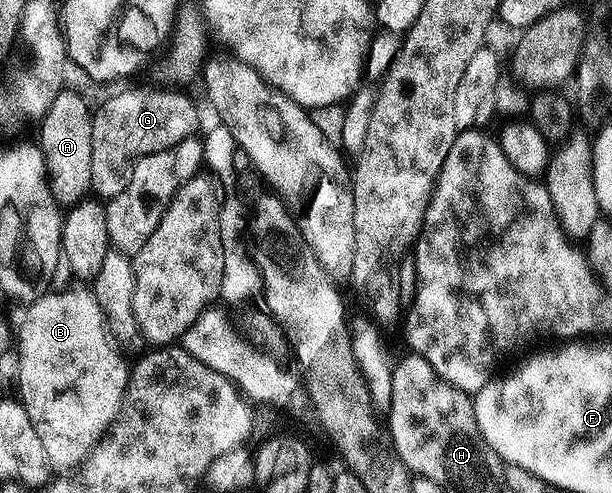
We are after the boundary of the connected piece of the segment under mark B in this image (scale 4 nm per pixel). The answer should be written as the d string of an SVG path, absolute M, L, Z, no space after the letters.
M86 287L74 288L47 291L38 300L29 302L23 321L16 329L17 396L28 411L28 419L32 419L32 427L40 439L40 447L44 447L51 470L77 470L89 458L94 446L109 434L110 426L122 412L130 388L131 366L128 361L126 365L123 350L112 340L93 292Z

